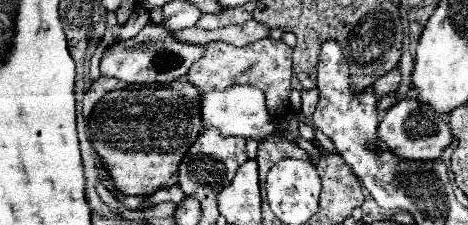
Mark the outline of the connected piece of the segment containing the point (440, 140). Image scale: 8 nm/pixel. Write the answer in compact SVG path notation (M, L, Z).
M404 98L382 116L378 126L378 138L388 146L388 150L392 150L392 154L398 154L398 158L436 160L452 140L448 116L450 114L436 114L426 106L420 106L414 98Z

